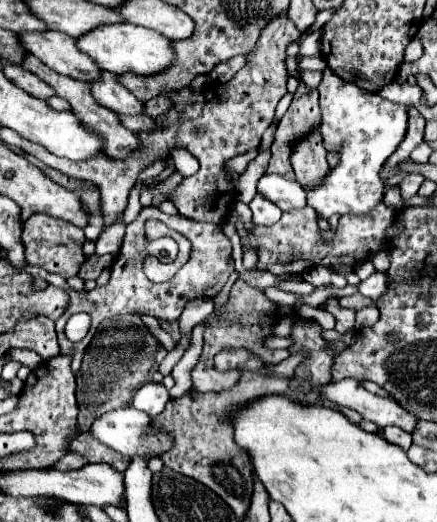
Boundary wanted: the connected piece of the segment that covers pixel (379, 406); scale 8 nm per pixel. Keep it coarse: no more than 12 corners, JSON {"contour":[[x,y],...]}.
{"contour":[[351,378],[321,386],[339,406],[357,410],[381,428],[409,434],[415,416],[395,400],[367,392]]}

